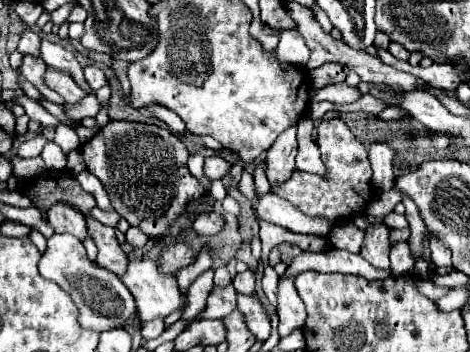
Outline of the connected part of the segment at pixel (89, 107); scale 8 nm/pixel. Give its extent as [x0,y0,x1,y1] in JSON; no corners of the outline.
[65,93,99,121]

